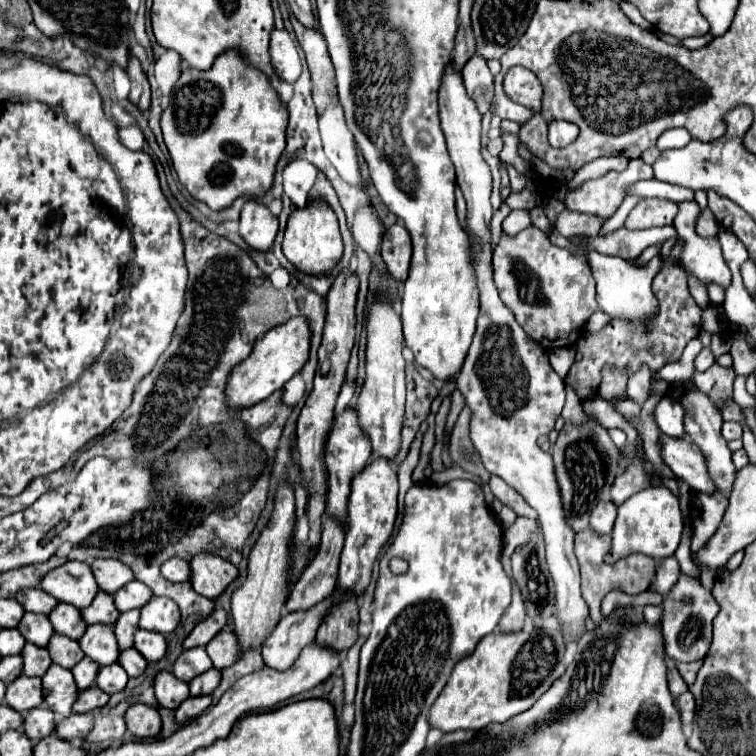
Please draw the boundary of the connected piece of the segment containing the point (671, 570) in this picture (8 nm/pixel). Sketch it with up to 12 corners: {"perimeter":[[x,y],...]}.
{"perimeter":[[675,556],[657,566],[653,590],[667,594],[679,578]]}

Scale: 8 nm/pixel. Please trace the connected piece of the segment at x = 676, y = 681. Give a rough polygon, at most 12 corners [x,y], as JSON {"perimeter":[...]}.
{"perimeter":[[667,662],[667,682],[673,698],[687,692],[675,662]]}

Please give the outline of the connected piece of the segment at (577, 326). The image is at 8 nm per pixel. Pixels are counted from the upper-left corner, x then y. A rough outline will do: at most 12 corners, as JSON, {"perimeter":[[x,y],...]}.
{"perimeter":[[539,228],[501,232],[499,296],[545,350],[597,310],[581,256]]}

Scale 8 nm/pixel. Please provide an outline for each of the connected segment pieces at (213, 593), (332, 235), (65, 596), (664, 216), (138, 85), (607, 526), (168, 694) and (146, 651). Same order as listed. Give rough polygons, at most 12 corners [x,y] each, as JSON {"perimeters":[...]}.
{"perimeters":[[[217,554],[189,560],[191,586],[215,600],[237,568]],[[323,202],[293,210],[283,254],[303,274],[329,276],[343,256]],[[65,562],[41,588],[79,610],[99,592],[87,562]],[[643,198],[627,216],[625,228],[673,224],[677,204]],[[129,58],[131,104],[143,114],[151,108],[151,88],[139,60]],[[599,502],[589,526],[597,534],[611,534],[617,508]],[[163,670],[155,676],[159,706],[175,710],[189,696],[187,682]],[[135,630],[133,648],[147,662],[165,656],[167,642],[163,634]]]}

